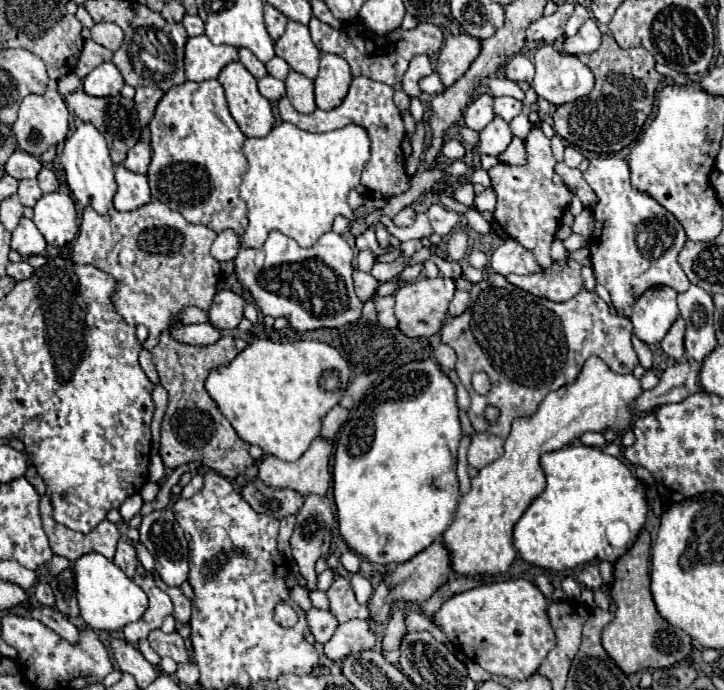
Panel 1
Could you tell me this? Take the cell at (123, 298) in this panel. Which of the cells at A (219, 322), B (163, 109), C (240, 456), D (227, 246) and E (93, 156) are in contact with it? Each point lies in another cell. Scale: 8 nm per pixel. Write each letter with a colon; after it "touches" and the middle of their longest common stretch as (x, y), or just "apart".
A: touches (212, 302)
B: touches (183, 215)
C: touches (158, 340)
D: touches (210, 249)
E: touches (95, 209)

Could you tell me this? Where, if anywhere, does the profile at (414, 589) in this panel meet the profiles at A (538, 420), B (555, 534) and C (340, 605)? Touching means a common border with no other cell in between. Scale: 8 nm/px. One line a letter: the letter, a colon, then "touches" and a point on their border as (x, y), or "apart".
A: touches (448, 555)
B: apart
C: touches (367, 611)

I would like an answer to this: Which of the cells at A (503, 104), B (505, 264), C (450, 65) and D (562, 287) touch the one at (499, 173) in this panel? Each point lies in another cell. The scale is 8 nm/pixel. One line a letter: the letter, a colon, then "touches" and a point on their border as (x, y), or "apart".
A: apart
B: touches (526, 249)
C: apart
D: touches (549, 266)

